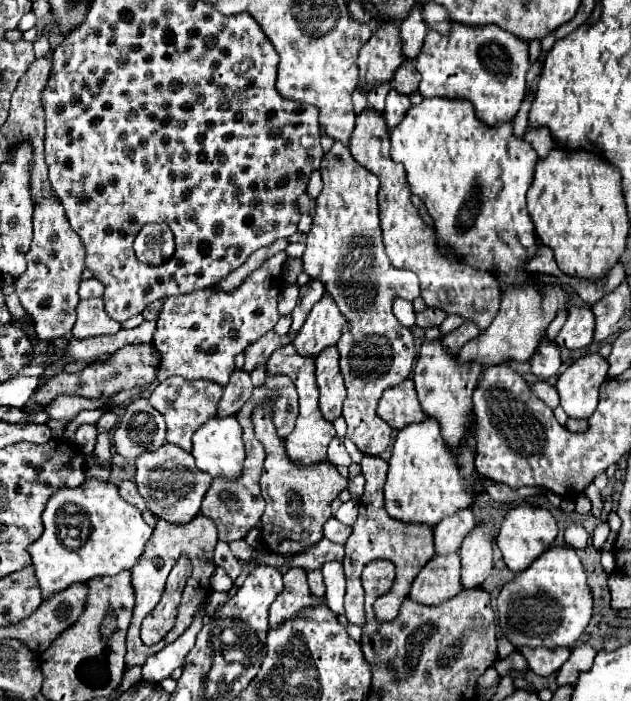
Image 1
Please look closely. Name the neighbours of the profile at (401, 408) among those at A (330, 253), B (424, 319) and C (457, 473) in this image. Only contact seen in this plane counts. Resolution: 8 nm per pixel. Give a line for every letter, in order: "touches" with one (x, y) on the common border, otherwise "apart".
A: touches (379, 400)
B: apart
C: touches (412, 423)

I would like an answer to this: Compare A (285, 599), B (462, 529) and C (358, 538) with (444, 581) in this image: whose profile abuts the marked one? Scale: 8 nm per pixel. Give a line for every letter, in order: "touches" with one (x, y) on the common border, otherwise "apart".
A: apart
B: touches (446, 553)
C: touches (417, 574)

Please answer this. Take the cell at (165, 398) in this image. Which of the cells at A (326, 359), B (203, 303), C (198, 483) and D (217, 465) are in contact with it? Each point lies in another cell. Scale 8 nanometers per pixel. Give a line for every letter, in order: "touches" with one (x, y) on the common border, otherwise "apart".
A: apart
B: touches (191, 380)
C: touches (179, 446)
D: touches (197, 429)

